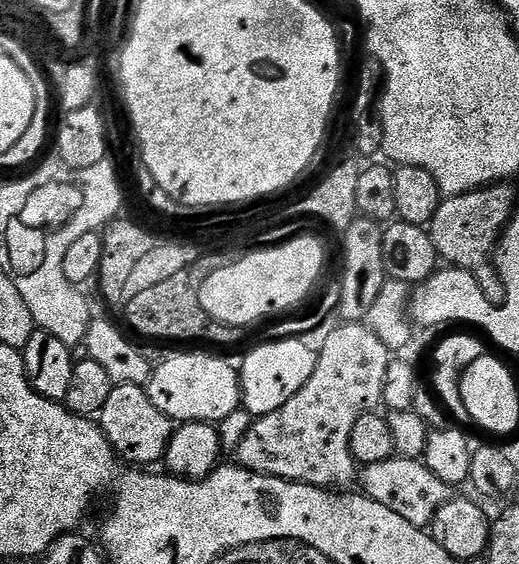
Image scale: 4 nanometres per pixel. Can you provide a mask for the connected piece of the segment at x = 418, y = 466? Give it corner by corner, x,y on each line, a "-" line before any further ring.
393,457
386,461
374,461
363,464
358,475
358,483
363,494
378,501
378,505
386,505
386,509
394,509
398,517
406,517
410,525
424,529
432,522
438,509
450,498
449,484
442,482
424,462
418,459
401,459

